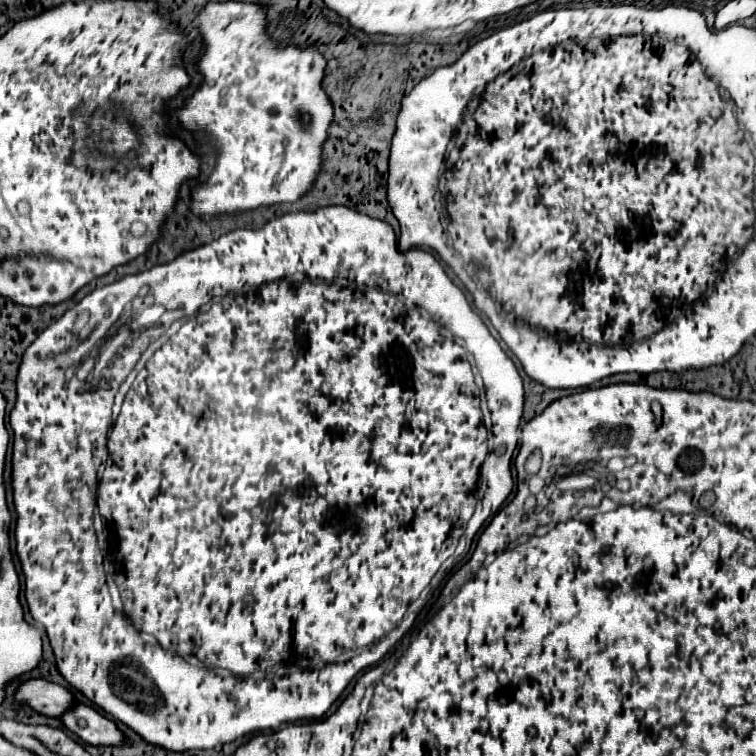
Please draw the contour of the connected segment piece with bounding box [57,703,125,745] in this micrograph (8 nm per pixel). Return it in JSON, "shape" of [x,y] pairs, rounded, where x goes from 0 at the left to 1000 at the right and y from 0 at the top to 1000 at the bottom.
{"shape":[[[110,930],[94,933],[75,951],[118,985],[160,985],[165,980],[163,970],[147,951],[136,948],[123,935],[115,935]]]}

